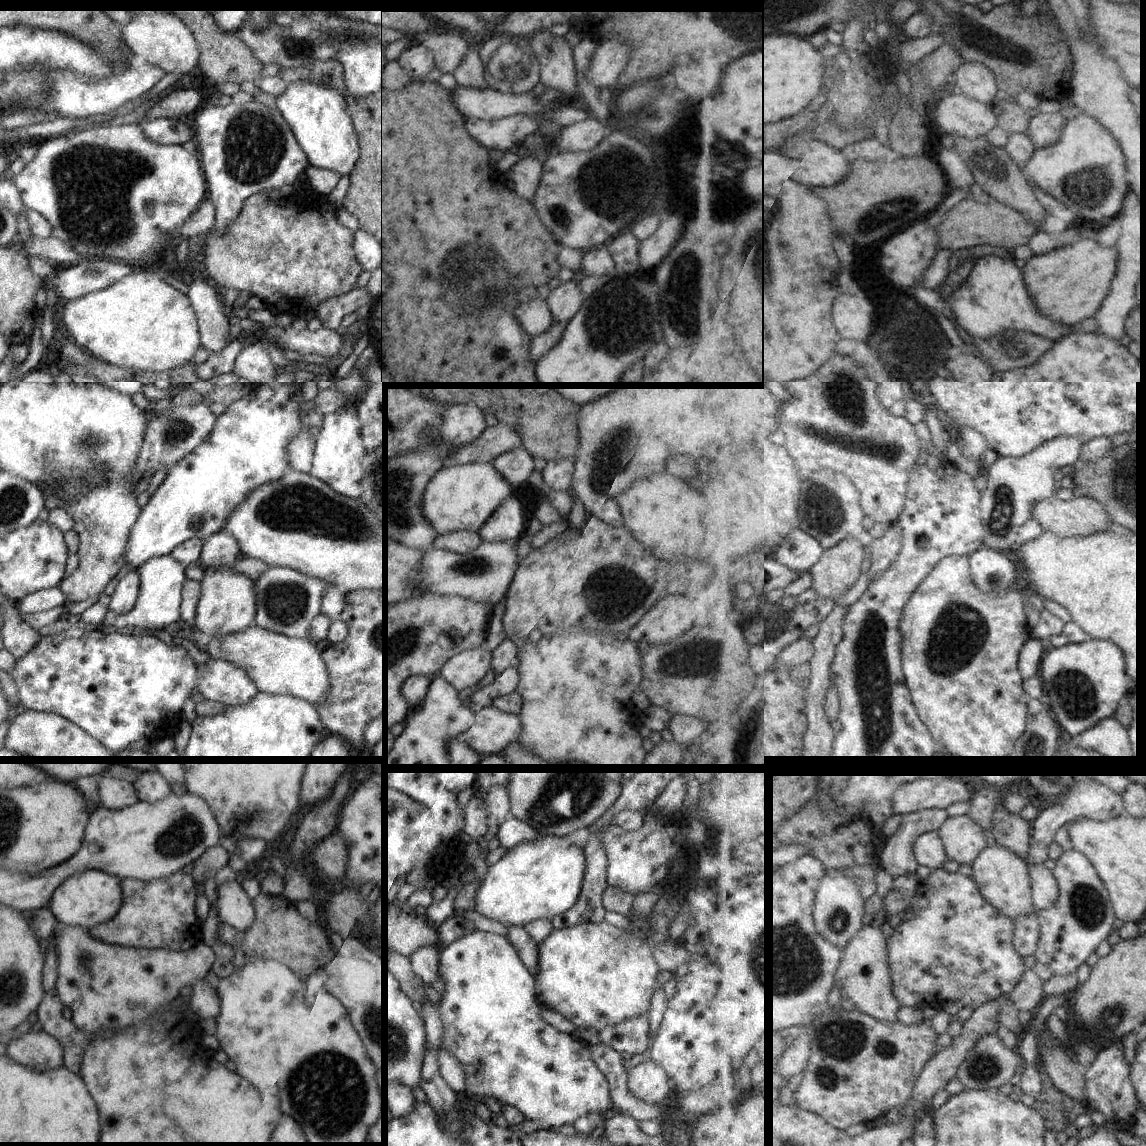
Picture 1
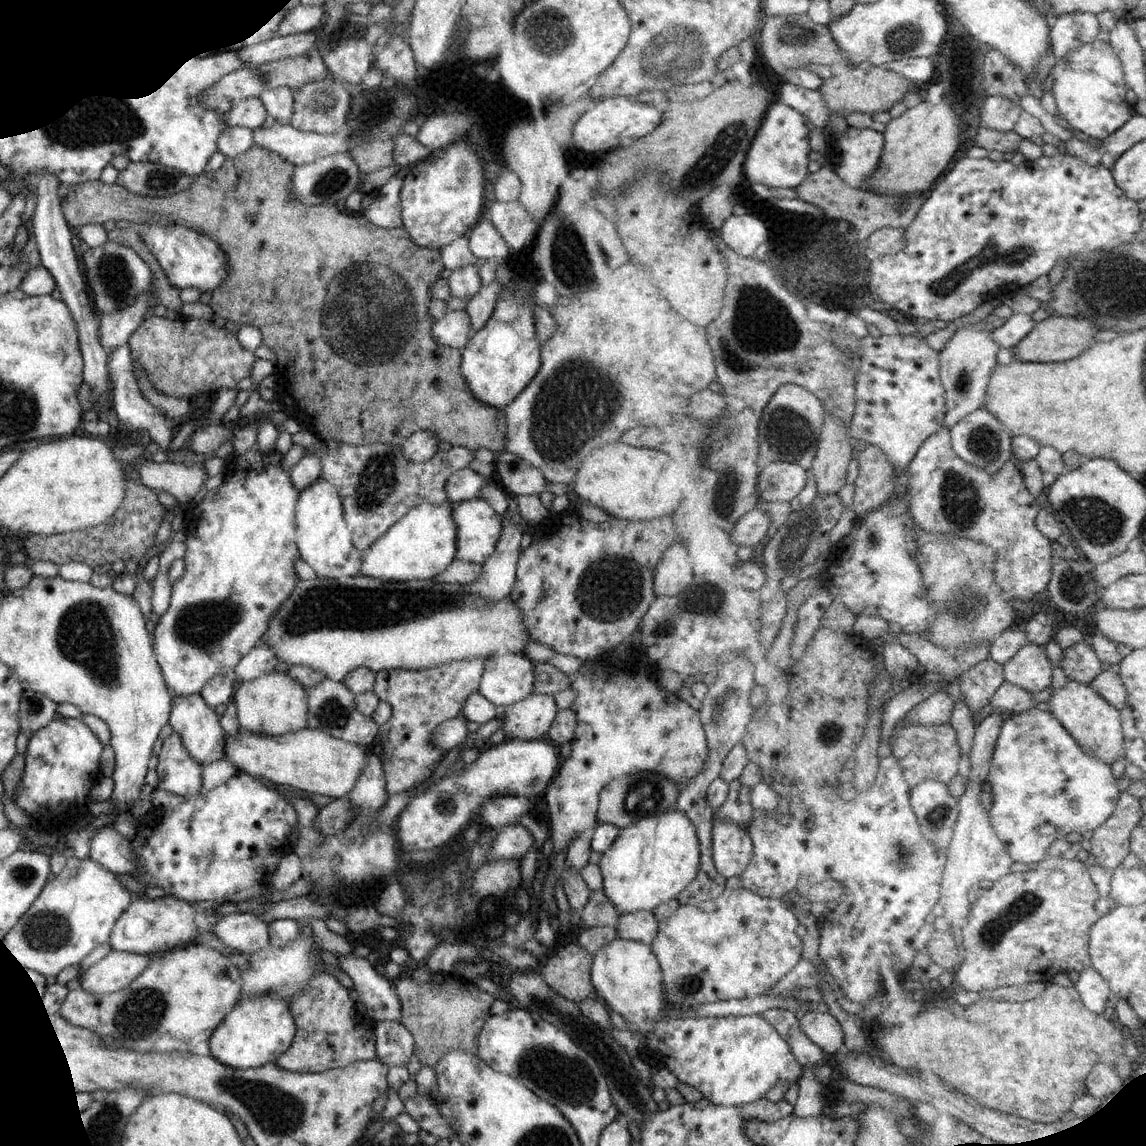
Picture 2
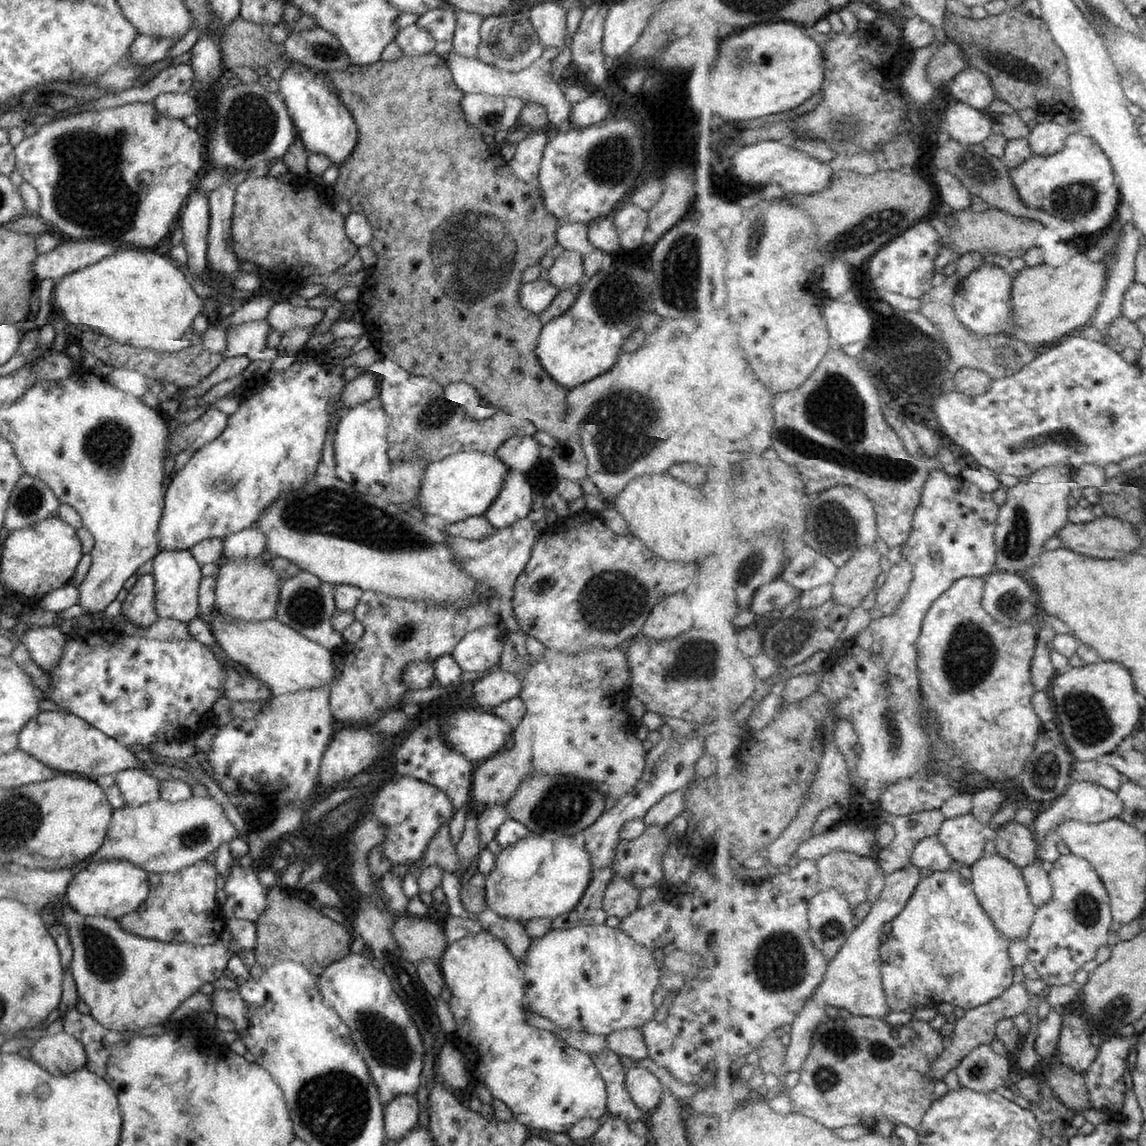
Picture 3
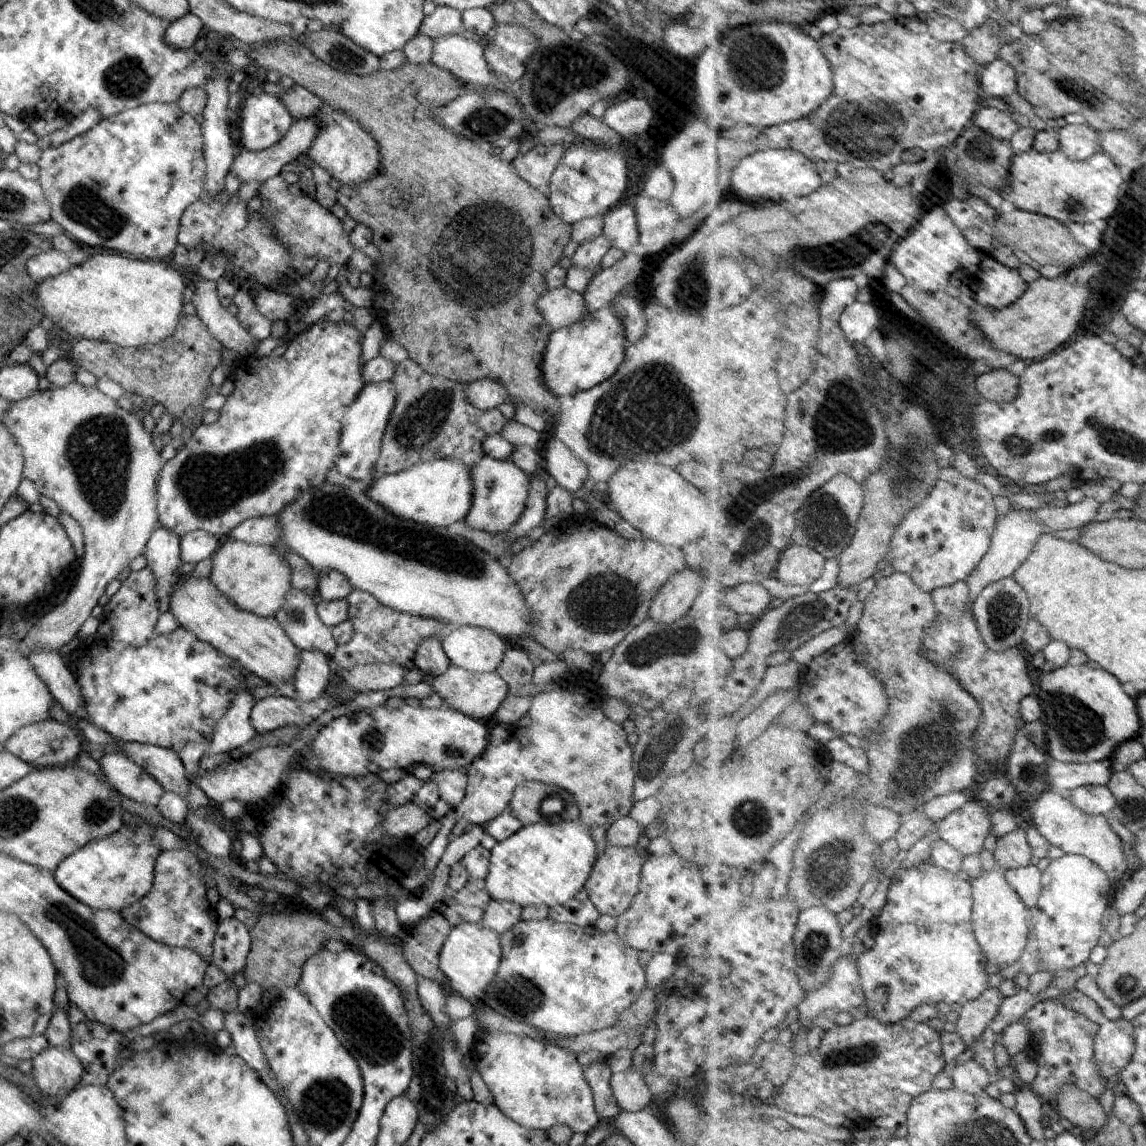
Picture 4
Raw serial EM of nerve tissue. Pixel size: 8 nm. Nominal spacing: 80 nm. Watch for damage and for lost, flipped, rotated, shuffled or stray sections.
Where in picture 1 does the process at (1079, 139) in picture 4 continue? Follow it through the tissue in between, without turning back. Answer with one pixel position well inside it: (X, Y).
(1047, 129)

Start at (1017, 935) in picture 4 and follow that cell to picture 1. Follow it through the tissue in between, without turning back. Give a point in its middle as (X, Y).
(1004, 877)

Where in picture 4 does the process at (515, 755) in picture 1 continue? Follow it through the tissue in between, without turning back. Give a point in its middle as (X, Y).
(531, 801)

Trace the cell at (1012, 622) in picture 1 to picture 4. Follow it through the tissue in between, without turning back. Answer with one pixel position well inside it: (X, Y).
(1000, 681)

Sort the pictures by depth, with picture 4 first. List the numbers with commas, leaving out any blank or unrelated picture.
4, 2, 3, 1

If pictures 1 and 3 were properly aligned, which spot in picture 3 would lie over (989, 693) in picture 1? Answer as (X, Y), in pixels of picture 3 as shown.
(1003, 714)

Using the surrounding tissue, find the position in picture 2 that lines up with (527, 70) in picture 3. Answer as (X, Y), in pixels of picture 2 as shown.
(350, 123)

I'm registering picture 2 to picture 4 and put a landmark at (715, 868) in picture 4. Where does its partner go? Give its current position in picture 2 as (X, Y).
(816, 793)

